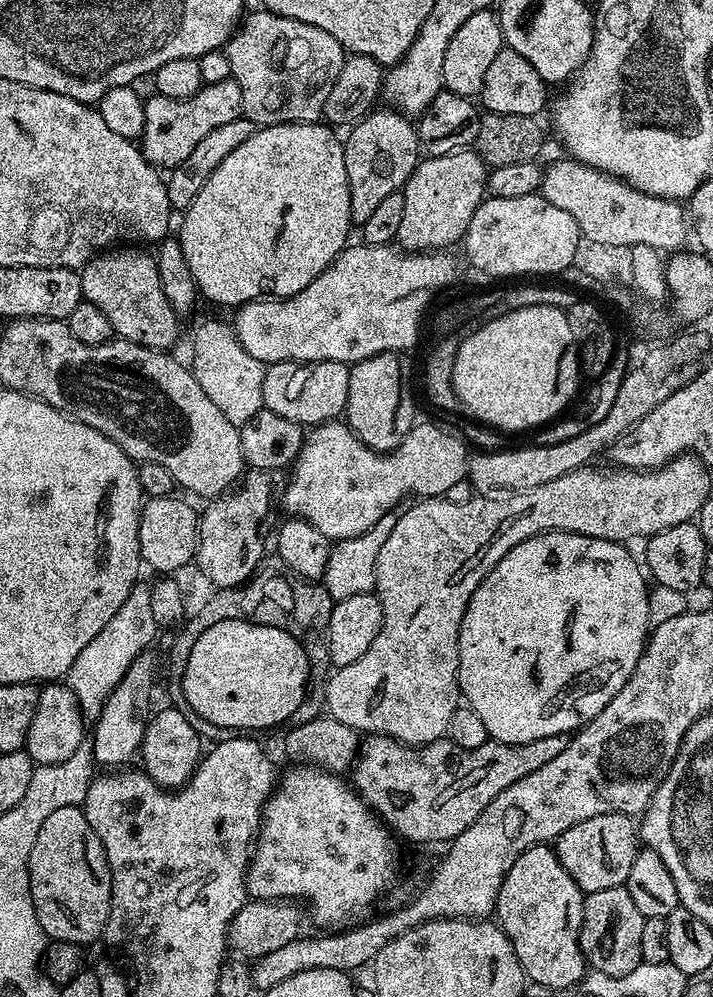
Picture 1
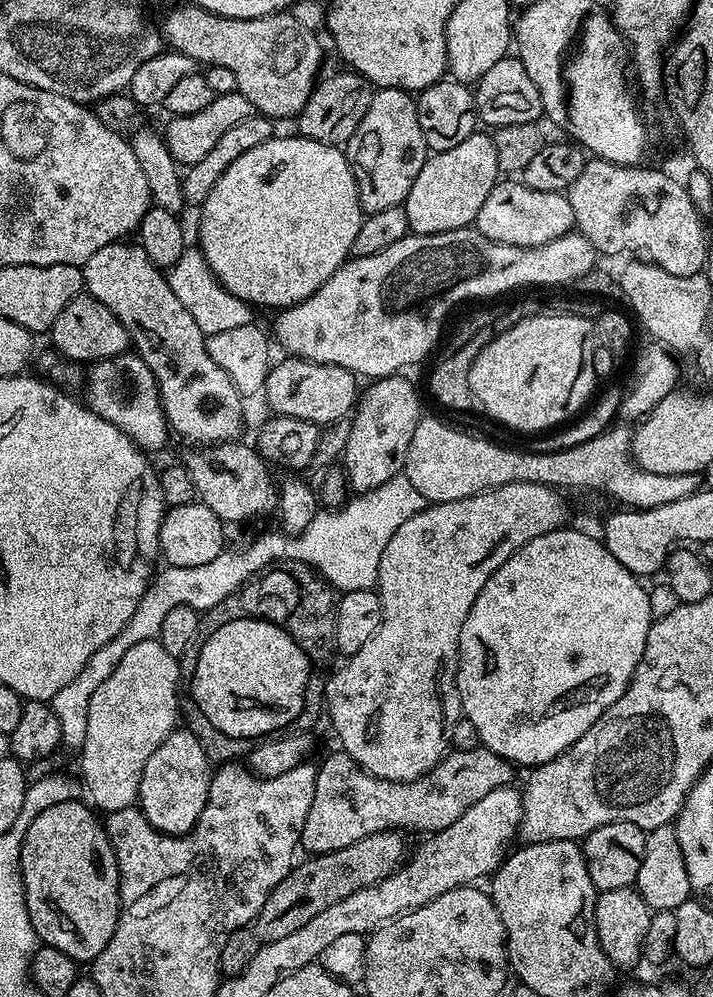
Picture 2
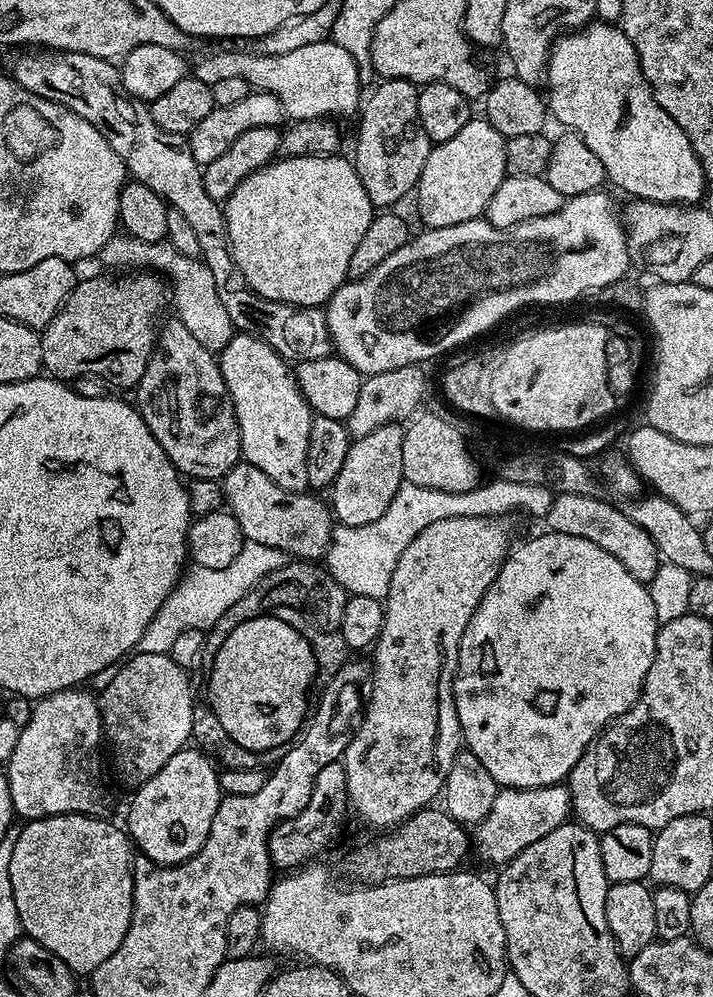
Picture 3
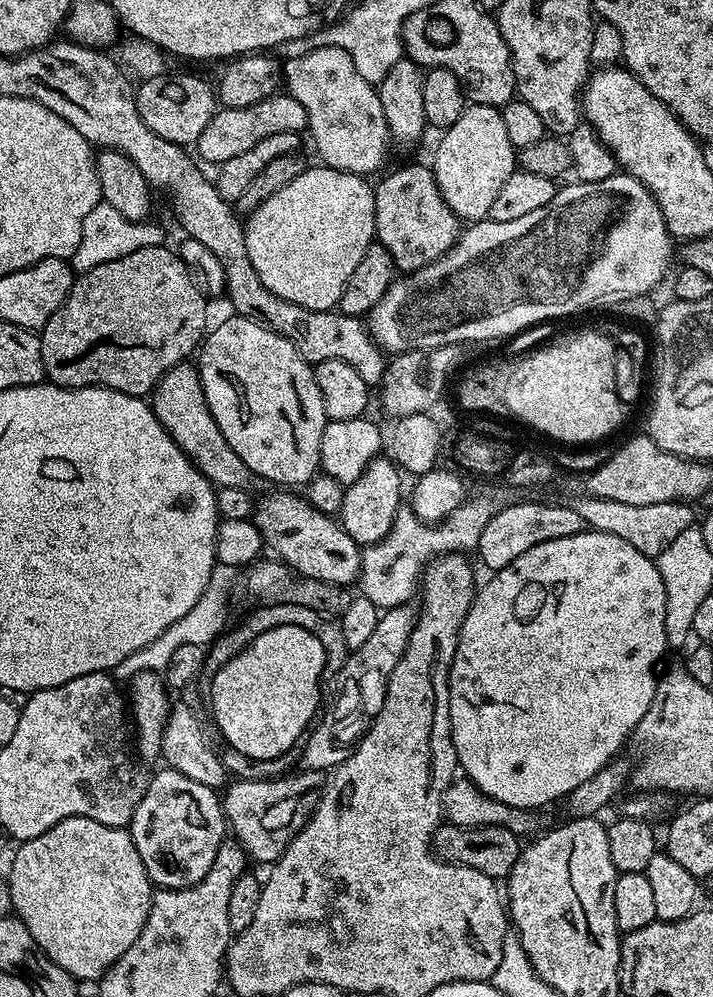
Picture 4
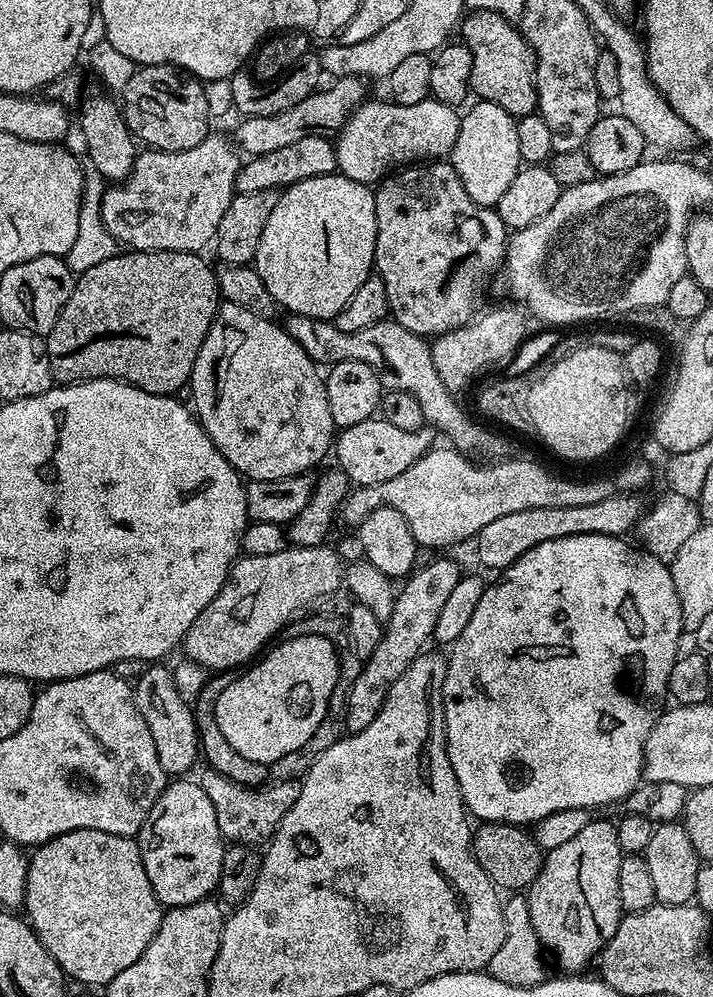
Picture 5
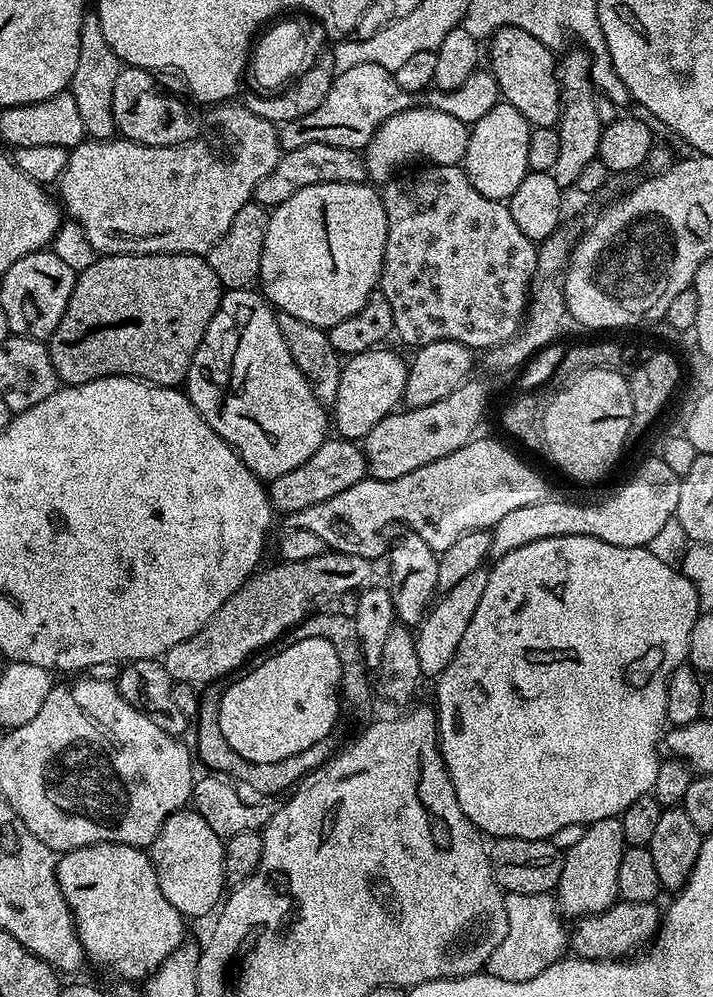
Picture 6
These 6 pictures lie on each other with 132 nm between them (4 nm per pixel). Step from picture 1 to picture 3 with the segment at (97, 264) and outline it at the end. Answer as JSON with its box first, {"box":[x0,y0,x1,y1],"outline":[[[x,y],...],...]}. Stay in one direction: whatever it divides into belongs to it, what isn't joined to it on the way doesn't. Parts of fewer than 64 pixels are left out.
{"box":[134,319,242,481],"outline":[[[180,319],[167,320],[163,321],[159,329],[156,351],[146,366],[146,374],[142,374],[140,383],[134,389],[135,407],[146,422],[146,426],[150,426],[150,434],[154,434],[162,450],[166,450],[177,472],[194,480],[210,478],[223,481],[232,467],[242,460],[240,431],[228,387],[222,378],[220,365],[214,353],[202,346],[189,330],[186,330]]]}

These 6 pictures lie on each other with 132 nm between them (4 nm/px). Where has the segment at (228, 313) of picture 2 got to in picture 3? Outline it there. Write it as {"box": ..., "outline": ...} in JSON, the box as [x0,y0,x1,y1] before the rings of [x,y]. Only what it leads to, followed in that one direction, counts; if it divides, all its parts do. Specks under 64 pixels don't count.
{"box":[98,232,236,354],"outline":[[[118,232],[106,242],[98,257],[99,263],[110,266],[112,270],[122,270],[124,266],[138,266],[137,269],[153,271],[168,279],[172,287],[172,304],[176,306],[176,316],[180,319],[186,330],[206,349],[218,354],[235,336],[236,331],[230,322],[230,314],[226,311],[218,290],[215,289],[215,281],[211,276],[210,268],[203,259],[188,258],[178,254],[172,243],[160,240],[158,243],[142,242],[125,232]]]}

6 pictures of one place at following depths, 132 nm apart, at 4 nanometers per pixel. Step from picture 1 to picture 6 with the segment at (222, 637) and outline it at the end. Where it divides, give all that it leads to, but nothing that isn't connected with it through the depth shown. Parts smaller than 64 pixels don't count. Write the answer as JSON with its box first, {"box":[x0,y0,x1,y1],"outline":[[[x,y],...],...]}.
{"box":[218,637,342,762],"outline":[[[316,637],[301,641],[296,638],[291,642],[281,652],[266,657],[257,668],[249,667],[241,680],[233,679],[221,696],[218,725],[222,738],[226,738],[226,742],[230,742],[230,746],[250,762],[282,762],[282,758],[302,754],[302,750],[310,750],[314,742],[329,739],[336,719],[340,714],[342,716],[342,700],[338,695],[341,687],[340,662],[334,646],[326,639]]]}

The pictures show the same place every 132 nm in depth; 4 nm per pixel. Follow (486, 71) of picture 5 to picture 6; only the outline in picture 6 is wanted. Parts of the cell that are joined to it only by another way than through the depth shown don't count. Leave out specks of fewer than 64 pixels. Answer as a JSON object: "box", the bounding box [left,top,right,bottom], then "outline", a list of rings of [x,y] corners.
{"box":[486,28,560,128],"outline":[[[499,28],[487,45],[486,64],[498,82],[503,103],[514,106],[533,128],[556,128],[559,125],[560,78],[553,49],[521,28]]]}

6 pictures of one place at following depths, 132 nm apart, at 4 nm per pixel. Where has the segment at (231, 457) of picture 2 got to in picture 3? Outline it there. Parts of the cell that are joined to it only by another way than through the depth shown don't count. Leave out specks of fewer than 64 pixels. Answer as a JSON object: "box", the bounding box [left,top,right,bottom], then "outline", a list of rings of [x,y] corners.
{"box":[222,462,334,562],"outline":[[[247,462],[234,465],[222,483],[227,511],[238,522],[245,540],[274,546],[274,550],[282,550],[300,562],[316,562],[327,557],[334,517],[331,507],[316,497],[319,495],[282,490],[278,482],[266,478],[258,466]]]}

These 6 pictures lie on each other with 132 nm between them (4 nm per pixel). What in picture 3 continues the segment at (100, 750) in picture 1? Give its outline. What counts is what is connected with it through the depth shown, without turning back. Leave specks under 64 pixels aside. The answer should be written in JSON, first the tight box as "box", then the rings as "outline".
{"box":[100,653,196,788],"outline":[[[167,653],[131,655],[116,671],[114,679],[100,694],[101,720],[105,739],[110,742],[119,778],[130,788],[140,787],[153,777],[192,737],[196,708],[192,706],[189,675]]]}

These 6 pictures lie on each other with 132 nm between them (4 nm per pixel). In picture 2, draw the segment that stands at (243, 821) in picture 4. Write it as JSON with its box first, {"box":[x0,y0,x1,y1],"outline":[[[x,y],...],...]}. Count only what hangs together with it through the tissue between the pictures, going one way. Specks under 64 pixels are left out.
{"box":[299,747,514,857],"outline":[[[476,747],[469,752],[453,751],[444,757],[440,763],[432,767],[431,772],[420,776],[417,780],[383,780],[364,772],[342,750],[335,750],[324,761],[319,761],[316,770],[316,789],[314,802],[310,806],[310,814],[306,814],[306,822],[300,831],[299,847],[304,848],[313,857],[321,856],[324,852],[342,850],[362,838],[375,832],[391,832],[399,830],[401,833],[424,832],[431,834],[440,832],[446,826],[458,822],[478,798],[486,798],[490,790],[509,787],[513,783],[512,772],[514,765],[509,760],[503,760],[489,748]]]}

